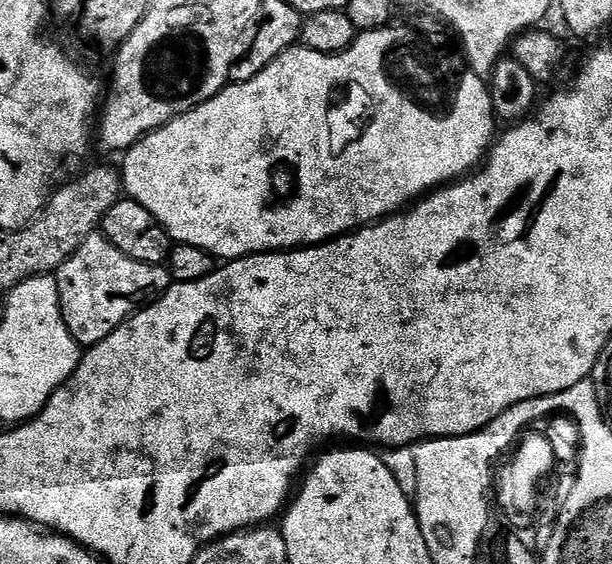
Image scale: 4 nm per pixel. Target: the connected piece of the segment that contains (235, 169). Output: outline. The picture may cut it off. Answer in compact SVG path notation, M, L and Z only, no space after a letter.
M386 26L377 29L369 29L360 31L356 35L355 41L346 48L344 52L337 52L334 56L329 54L321 54L314 52L302 46L290 48L288 52L282 52L273 62L269 62L269 66L265 66L265 70L261 70L261 74L257 74L249 82L244 84L228 83L223 91L218 92L213 98L206 100L204 104L198 104L193 110L189 110L185 114L181 114L177 118L173 118L165 126L158 128L156 132L151 132L142 140L136 142L133 147L128 148L122 157L123 168L121 167L121 179L123 181L124 193L130 199L141 202L141 206L145 206L145 210L149 210L149 214L153 214L153 218L157 218L157 222L161 222L161 226L167 231L168 236L177 244L188 244L189 246L197 246L201 250L205 250L210 256L218 258L220 261L239 260L243 256L255 256L258 252L282 252L284 250L294 250L297 248L311 248L315 244L326 244L329 240L336 240L338 236L345 236L349 232L354 232L357 228L366 228L372 222L378 222L410 205L412 202L418 201L420 198L432 193L437 188L444 187L470 173L484 159L485 153L488 151L489 145L492 143L493 135L487 129L487 120L483 116L467 116L467 107L469 106L469 94L473 92L484 91L485 80L482 76L476 76L474 72L470 72L467 80L463 80L463 88L459 88L459 100L455 100L455 112L451 112L448 120L431 120L431 116L423 116L423 112L419 112L419 108L411 108L411 104L407 104L407 100L402 100L399 92L391 92L391 84L387 84L387 80L383 80L380 74L373 66L373 50L379 49L381 46L391 44L391 40L397 39L401 34L401 27Z

